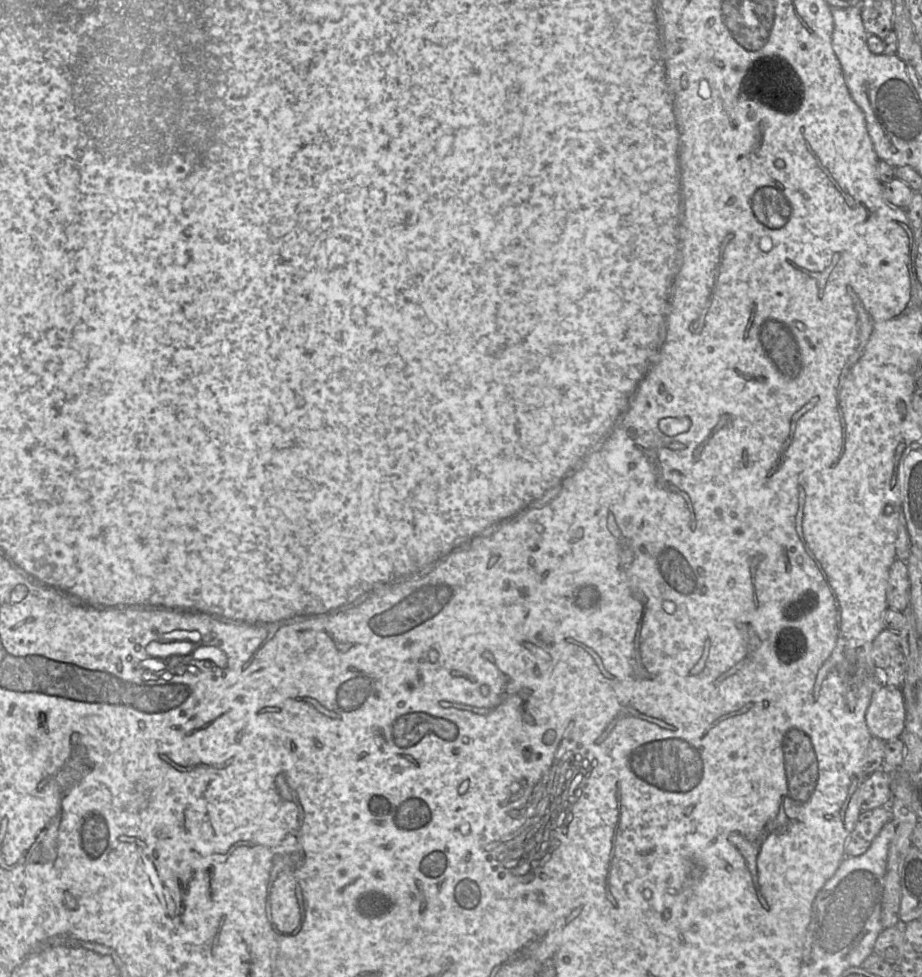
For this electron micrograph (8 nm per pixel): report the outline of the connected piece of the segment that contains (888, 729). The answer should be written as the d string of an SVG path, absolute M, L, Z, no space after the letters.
M886 684L877 686L865 720L873 737L883 741L899 738L905 729L905 700L902 690Z

